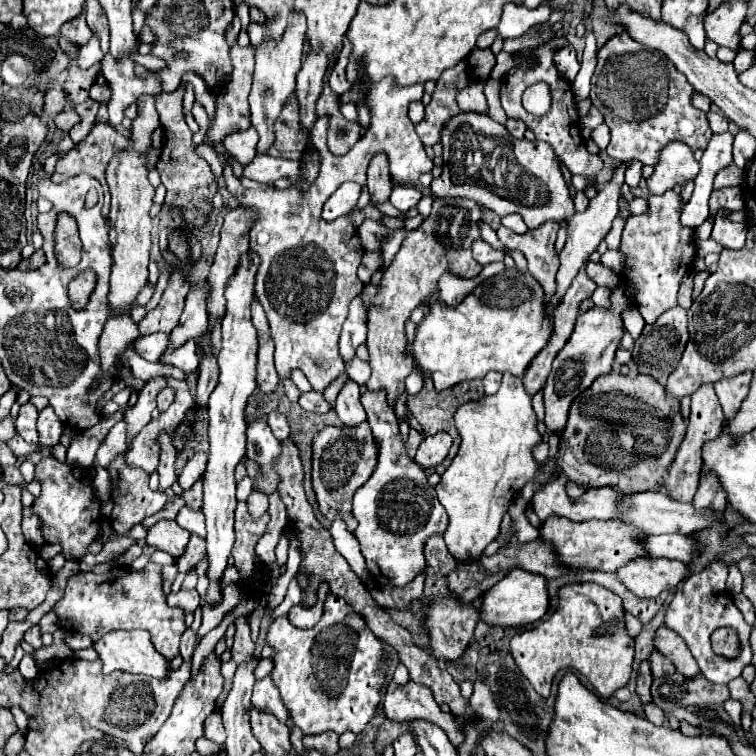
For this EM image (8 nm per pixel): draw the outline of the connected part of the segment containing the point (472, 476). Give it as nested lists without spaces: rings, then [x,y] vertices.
[[[504,374],[498,394],[462,404],[454,420],[462,442],[452,464],[440,476],[436,492],[450,516],[444,534],[446,546],[456,560],[466,560],[470,556],[478,558],[482,550],[498,538],[500,522],[512,496],[532,478],[536,484],[546,484],[554,474],[556,460],[552,458],[548,464],[540,466],[532,458],[532,448],[542,442],[542,436],[536,430],[532,396],[524,390],[522,380],[512,374]]]

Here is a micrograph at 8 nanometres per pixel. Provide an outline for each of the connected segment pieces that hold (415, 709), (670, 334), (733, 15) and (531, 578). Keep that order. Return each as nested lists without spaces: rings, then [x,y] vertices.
[[[408,682],[406,686],[390,684],[382,702],[384,714],[394,722],[412,722],[412,720],[428,720],[440,726],[450,742],[458,748],[464,742],[464,730],[456,724],[452,714],[444,714],[436,704],[432,690],[420,686],[416,682]]]
[[[674,308],[674,310],[668,310],[662,316],[658,316],[658,320],[654,324],[644,326],[640,338],[634,340],[632,360],[636,362],[640,374],[650,374],[654,380],[664,380],[678,366],[686,342],[688,342],[686,310],[684,308]]]
[[[726,2],[724,6],[716,8],[704,20],[704,30],[710,40],[718,46],[726,46],[738,50],[740,46],[740,26],[746,18],[746,2]]]
[[[516,568],[506,578],[502,578],[502,582],[492,586],[488,594],[484,594],[480,618],[482,622],[492,626],[524,626],[538,622],[548,612],[548,608],[550,608],[550,594],[548,594],[546,578]]]

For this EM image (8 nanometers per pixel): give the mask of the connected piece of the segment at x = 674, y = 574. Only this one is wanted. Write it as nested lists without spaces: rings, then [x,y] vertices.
[[[638,558],[618,572],[618,580],[642,598],[656,598],[660,592],[682,584],[688,576],[688,564],[668,558]]]

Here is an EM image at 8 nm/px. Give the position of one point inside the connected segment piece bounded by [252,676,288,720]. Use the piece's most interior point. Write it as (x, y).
(266, 695)

